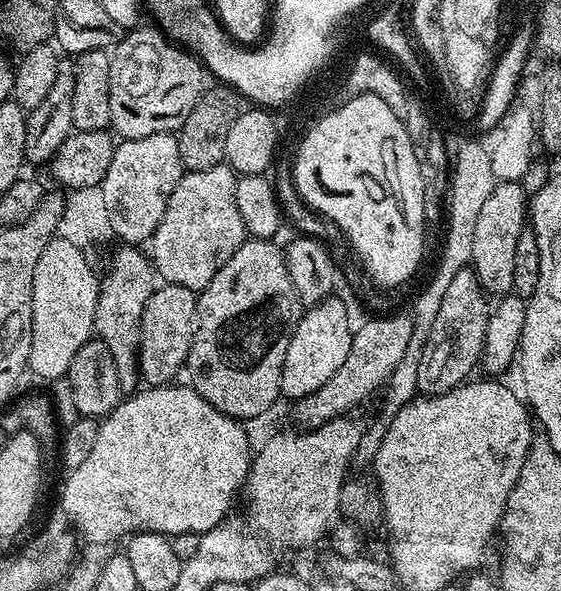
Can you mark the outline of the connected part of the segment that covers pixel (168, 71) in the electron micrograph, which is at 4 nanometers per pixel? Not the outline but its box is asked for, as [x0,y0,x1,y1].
[110,28,201,139]

